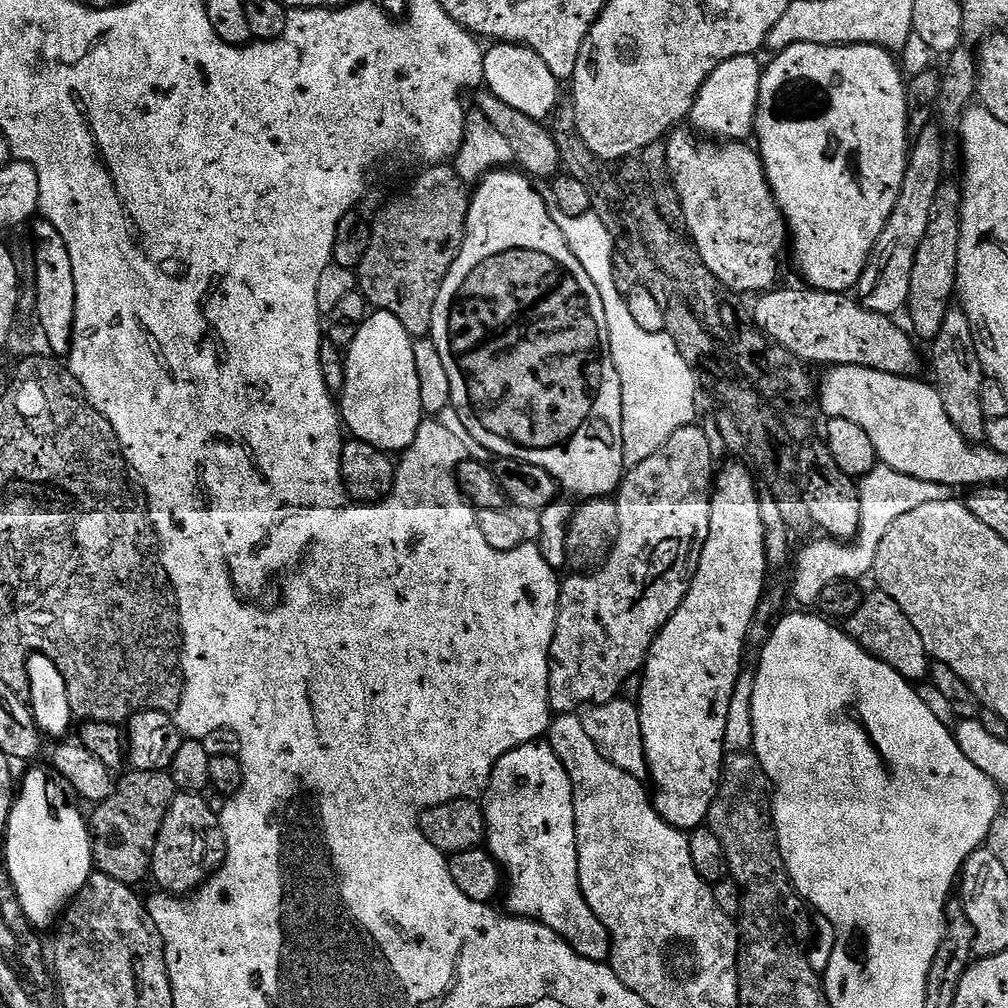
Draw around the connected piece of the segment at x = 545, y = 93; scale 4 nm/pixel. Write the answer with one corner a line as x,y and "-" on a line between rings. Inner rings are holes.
496,42
484,53
484,84
499,100
514,110
541,122
547,121
561,103
561,81
550,74
550,66
523,44

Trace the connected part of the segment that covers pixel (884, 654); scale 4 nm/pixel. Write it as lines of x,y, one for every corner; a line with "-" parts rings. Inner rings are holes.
876,590
874,594
865,595
863,602
854,610
854,614
846,622
848,637
862,650
866,650
883,664
889,664
898,674
902,674
909,682
924,682
930,676
930,657
926,650
926,642
914,630
914,622
902,614
902,606
894,602
885,592

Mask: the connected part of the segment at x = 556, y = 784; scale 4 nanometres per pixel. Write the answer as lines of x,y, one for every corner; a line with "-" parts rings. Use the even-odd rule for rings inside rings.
541,738
510,750
494,766
488,787
482,796
486,847
506,877
507,911
521,920
545,924
561,936
582,958
605,963
612,954
612,939
606,926
586,902
578,878
576,819
570,774
554,754
547,739

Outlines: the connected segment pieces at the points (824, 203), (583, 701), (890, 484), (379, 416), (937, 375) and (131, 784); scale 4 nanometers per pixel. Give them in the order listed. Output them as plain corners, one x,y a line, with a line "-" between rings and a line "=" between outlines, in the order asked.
795,44
786,50
775,53
771,57
772,65
763,69
760,77
760,93
758,94
758,106
756,107
756,126
754,129
754,144
760,153
764,169
766,170
766,178
772,187
774,198
778,202
778,206
784,212
784,219
788,221
788,231
790,233
790,252
796,255
796,268
804,275
803,283
809,288
817,288
823,292
843,292
845,294
851,293
857,287
864,273
864,268
868,265
870,254
874,250
874,246
878,242
878,238
882,234
882,230
886,226
886,222
890,218
890,214
894,210
894,206
900,197
902,190
902,178
906,174
906,166
908,165
908,154
910,151
910,133
908,131
908,111
906,110
906,102
908,101
908,86
906,83
906,76
900,73
900,68
896,65
897,57
889,52
887,48
879,48
877,44
=
696,422
687,424
682,430
675,432
667,440
666,446
662,446
662,450
657,450
655,454
650,454
650,458
646,458
646,462
638,462
638,466
628,468
625,471
624,479
621,480
619,489
614,496
616,505
618,506
620,529
618,530
618,542
614,546
610,558
602,567
597,568
591,574
569,575
569,580
565,579
560,586
560,609
558,610
556,633
552,639
550,658
548,659
548,665
550,666
548,701
553,713
572,714
577,710
583,709
585,706
605,704
606,702
615,700
620,696
620,688
626,682
626,678
630,678
630,674
640,672
643,669
644,661
648,658
648,651
654,642
654,638
660,633
662,626
666,626
666,622
670,622
670,618
676,613
678,606
682,606
682,602
694,582
694,574
698,570
698,562
704,553
706,538
710,534
710,522
712,521
710,510
712,509
713,491
714,463
710,456
709,439
703,433
701,425
=
877,466
870,474
864,476
858,484
860,489
861,521
859,534
849,542
835,541
831,538
820,538
820,541
808,545
796,560
796,570
792,580
792,594
804,608
819,603
822,591
826,586
846,580
858,582
875,569
878,546
882,538
886,538
886,530
902,518
902,514
910,514
918,506
926,506
926,502
942,502
949,499
950,489
945,484
922,482
913,476
898,474
898,470
=
373,311
368,320
358,330
358,338
346,349
344,361
344,389
338,394
338,411
345,429
352,431
357,440
389,454
403,453
414,442
420,425
426,419
422,410
422,397
418,390
418,366
414,366
414,338
394,318
394,314
=
953,306
948,309
946,322
942,330
930,342
932,348
932,376
936,393
942,398
942,406
946,406
946,414
950,414
950,422
969,442
984,440
989,418
982,410
982,382
986,373
978,358
974,330
970,326
970,318
963,307
=
128,770
123,773
124,777
119,777
118,783
113,787
110,798
106,798
100,804
95,805
91,809
92,816
90,812
90,831
92,834
92,863
94,865
95,871
106,874
110,878
114,878
118,882
129,886
140,886
140,883
145,879
149,879
150,873
152,871
152,855
154,854
154,846
156,845
156,839
158,834
162,830
162,822
166,818
166,810
170,806
170,802
178,795
178,789
176,784
173,782
171,775
167,771
155,771
155,772
139,772
135,770

